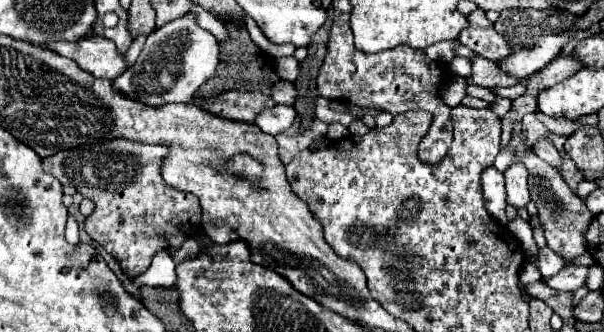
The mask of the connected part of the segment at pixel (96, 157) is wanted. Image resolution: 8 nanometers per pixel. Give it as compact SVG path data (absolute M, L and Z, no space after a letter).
M111 140L105 144L105 150L73 148L43 158L47 174L65 186L77 188L85 198L95 200L95 210L85 220L85 230L119 262L129 278L143 274L157 250L173 252L183 240L196 237L201 231L197 198L167 186L161 178L159 166L165 156L167 150L163 146Z

